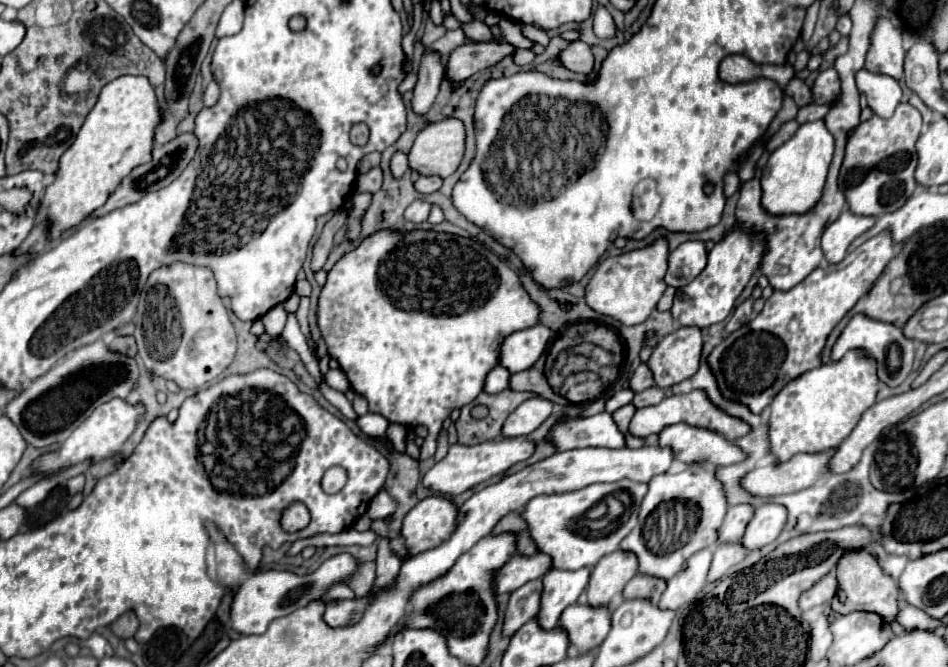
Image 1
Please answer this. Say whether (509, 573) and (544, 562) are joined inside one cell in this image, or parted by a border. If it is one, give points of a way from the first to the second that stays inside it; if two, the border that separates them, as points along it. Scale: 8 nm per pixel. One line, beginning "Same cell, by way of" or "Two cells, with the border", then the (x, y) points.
Same cell, by way of (525, 565)

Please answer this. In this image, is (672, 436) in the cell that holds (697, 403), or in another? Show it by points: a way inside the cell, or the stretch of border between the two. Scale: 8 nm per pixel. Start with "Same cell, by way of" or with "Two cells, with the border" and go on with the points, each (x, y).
Two cells, with the border (659, 434), (664, 428), (683, 422), (687, 425), (698, 426), (701, 429), (714, 430), (715, 433), (722, 434), (723, 437), (734, 442)

